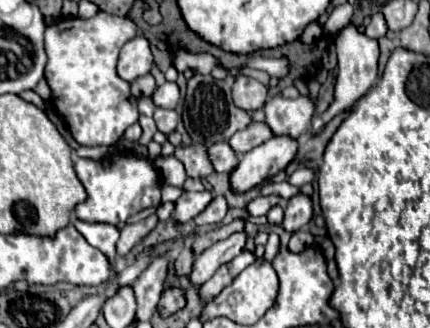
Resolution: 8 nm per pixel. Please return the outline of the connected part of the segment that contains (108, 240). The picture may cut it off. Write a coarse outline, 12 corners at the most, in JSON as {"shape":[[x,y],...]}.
{"shape":[[73,218],[85,240],[99,248],[111,264],[119,230],[109,224],[87,224]]}

